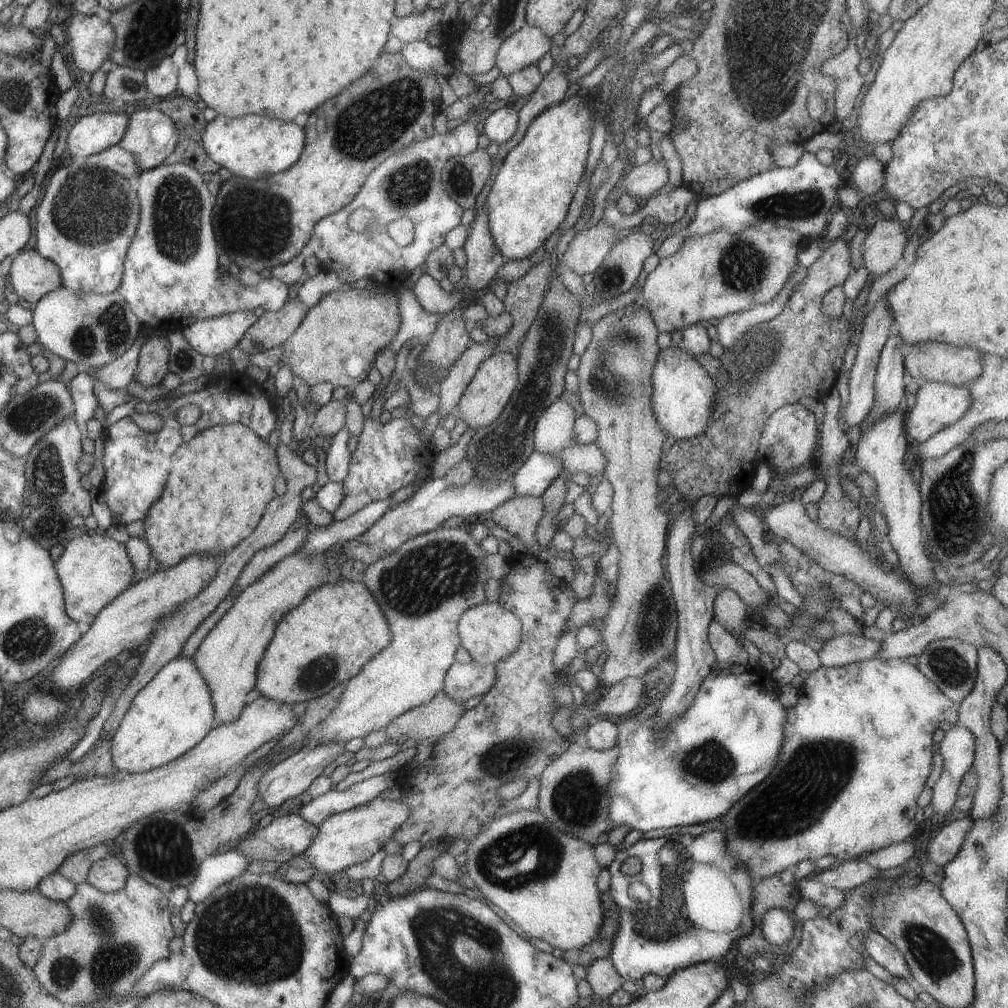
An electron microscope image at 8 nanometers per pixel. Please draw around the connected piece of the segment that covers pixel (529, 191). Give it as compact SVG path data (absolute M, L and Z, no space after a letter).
M573 94L565 102L545 110L528 125L522 140L503 158L491 190L485 196L484 210L492 244L504 260L523 260L534 254L564 222L586 164L592 129L590 102Z

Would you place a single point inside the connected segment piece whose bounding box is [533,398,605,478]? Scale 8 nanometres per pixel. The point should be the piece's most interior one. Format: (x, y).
(553, 430)

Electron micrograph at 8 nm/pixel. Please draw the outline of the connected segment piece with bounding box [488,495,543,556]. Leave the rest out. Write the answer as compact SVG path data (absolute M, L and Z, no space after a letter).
M518 496L498 505L488 516L495 525L508 532L527 547L530 555L537 556L542 549L535 541L536 525L542 516L540 497Z

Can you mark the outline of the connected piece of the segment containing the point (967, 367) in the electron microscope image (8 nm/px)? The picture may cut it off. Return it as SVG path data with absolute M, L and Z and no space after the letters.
M918 343L905 349L904 371L908 379L923 386L930 381L950 383L954 386L969 386L982 372L981 356L983 352L971 347L957 347L950 343Z

